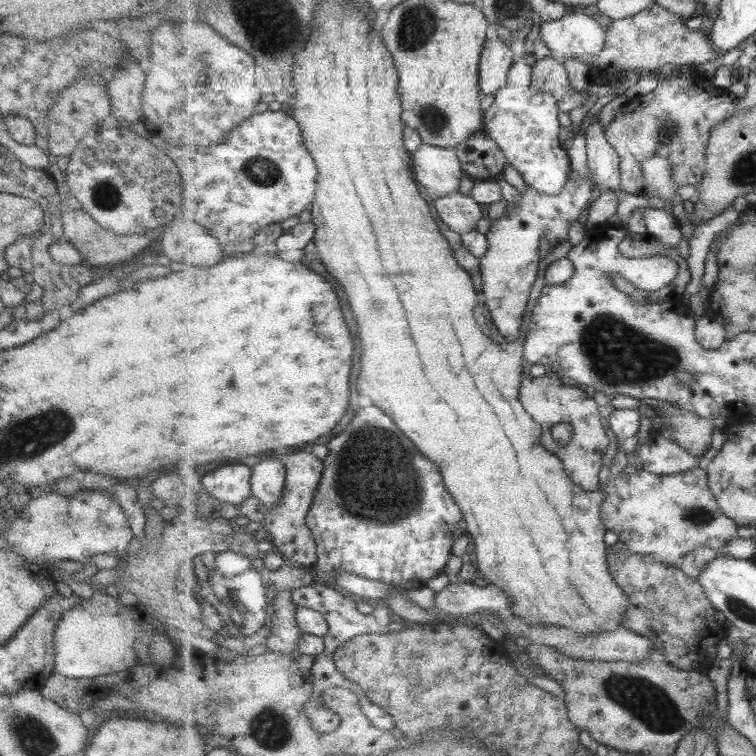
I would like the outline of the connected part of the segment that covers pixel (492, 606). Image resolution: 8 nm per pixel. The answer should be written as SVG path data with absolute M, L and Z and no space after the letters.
M450 580L448 585L437 593L435 604L441 612L453 616L477 614L479 610L511 610L511 600L503 588L490 583L480 587L479 582Z

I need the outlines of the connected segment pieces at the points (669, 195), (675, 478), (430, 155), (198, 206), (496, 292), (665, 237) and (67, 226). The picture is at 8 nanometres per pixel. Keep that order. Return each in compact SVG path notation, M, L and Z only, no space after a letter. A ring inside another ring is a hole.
M655 156L647 159L643 163L643 174L645 174L649 188L653 188L651 195L665 200L675 200L675 206L683 204L684 200L679 197L680 186L673 181L673 169L667 157Z
M627 462L620 474L611 470L610 478L601 487L601 491L605 492L605 501L601 507L602 520L608 530L616 533L619 540L626 543L633 552L643 555L653 554L657 556L657 560L664 563L672 565L679 558L685 558L693 550L701 547L709 547L721 552L721 548L727 542L739 537L737 534L739 524L723 513L711 491L709 474L699 467L685 473L661 476L649 473L641 467L637 468ZM633 468L638 472L631 474L629 470L633 470Z
M423 143L412 156L416 180L422 189L431 188L436 198L458 191L464 170L454 149Z
M289 108L255 113L240 128L233 129L223 143L213 147L162 147L185 178L182 184L185 192L181 192L185 194L185 204L179 206L179 216L185 220L193 216L197 224L203 225L223 244L225 240L235 240L234 246L239 239L253 239L269 224L281 224L293 216L299 218L315 201L318 164L306 147L301 125Z
M579 175L574 180L571 178L559 195L547 195L526 184L521 203L513 211L507 211L501 219L492 221L489 233L486 234L489 249L481 266L484 280L482 293L486 298L485 306L490 310L499 332L508 341L515 342L521 336L523 314L527 310L533 284L539 276L541 244L546 237L553 248L569 241L569 228L585 210L589 210L595 187L599 186L591 179Z
M642 208L647 233L663 244L676 250L681 242L681 221L673 217L670 211L659 208Z
M65 209L60 211L60 219L62 222L63 241L69 242L79 253L82 259L87 261L93 268L102 267L105 264L119 267L122 261L131 259L134 254L140 253L147 244L155 238L154 235L139 233L127 236L115 235L99 225L83 211L83 209Z

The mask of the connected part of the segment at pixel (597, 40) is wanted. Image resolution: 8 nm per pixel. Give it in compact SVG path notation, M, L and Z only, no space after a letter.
M577 11L541 23L540 34L551 51L586 65L593 64L593 59L607 43L606 29L595 20L595 15L588 16Z

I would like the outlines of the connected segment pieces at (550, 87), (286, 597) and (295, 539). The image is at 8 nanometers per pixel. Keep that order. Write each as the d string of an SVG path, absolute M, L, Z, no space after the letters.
M545 57L535 62L531 75L534 87L547 91L557 99L559 110L570 113L587 104L589 92L577 91L569 82L569 72L565 70L562 60Z
M279 592L273 602L273 626L267 648L273 652L290 655L299 649L302 632L297 622L298 604L292 592Z
M297 452L297 454L288 454L284 461L287 469L285 494L281 503L277 503L277 507L268 509L268 514L263 521L264 531L270 533L274 549L282 553L287 560L312 567L317 563L319 547L306 521L324 473L323 460L313 456L311 452Z

